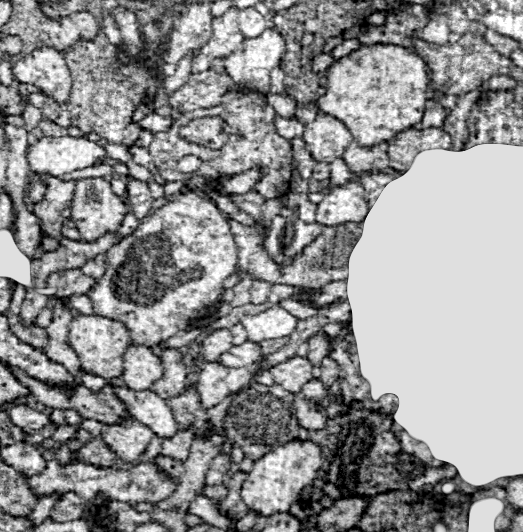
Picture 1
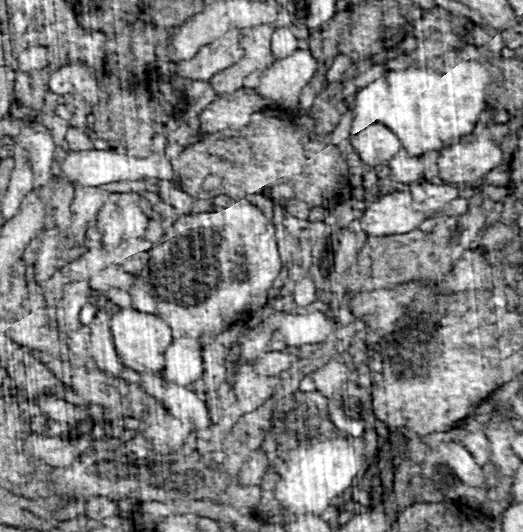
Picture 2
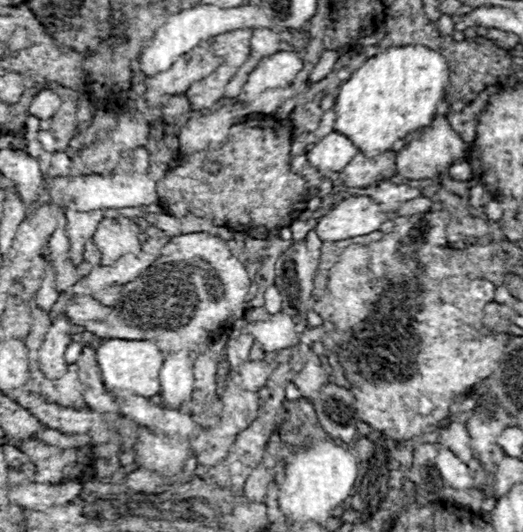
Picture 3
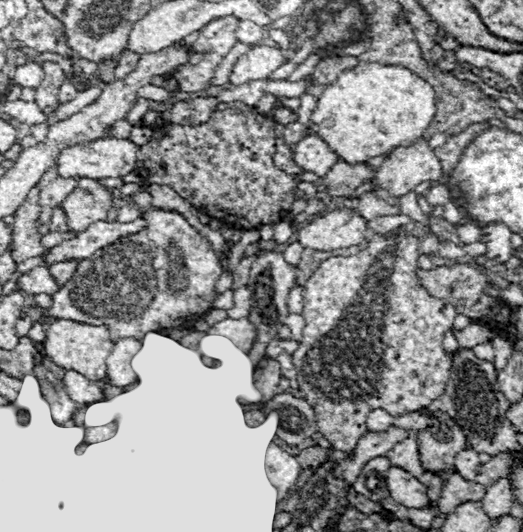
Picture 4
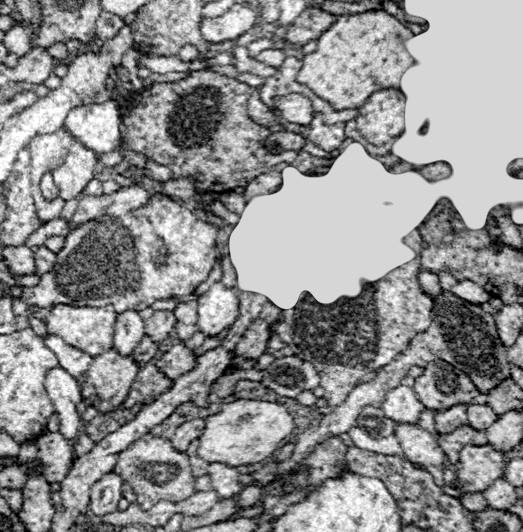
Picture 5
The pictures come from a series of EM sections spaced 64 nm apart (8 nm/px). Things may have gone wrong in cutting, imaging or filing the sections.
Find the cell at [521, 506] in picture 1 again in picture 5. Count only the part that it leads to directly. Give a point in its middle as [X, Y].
[508, 432]

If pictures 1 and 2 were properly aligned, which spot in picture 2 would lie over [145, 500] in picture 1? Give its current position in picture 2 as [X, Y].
[179, 500]

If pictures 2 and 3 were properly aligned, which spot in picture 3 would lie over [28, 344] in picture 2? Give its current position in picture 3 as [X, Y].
[14, 391]

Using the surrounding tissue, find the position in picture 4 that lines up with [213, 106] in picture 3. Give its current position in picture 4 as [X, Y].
[200, 90]

